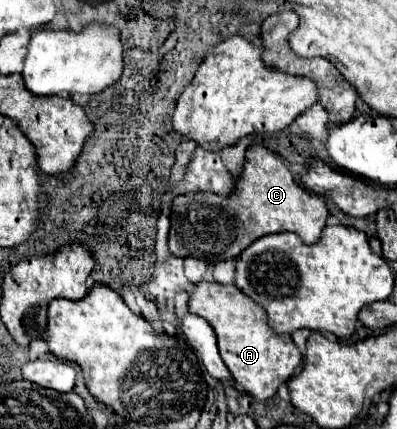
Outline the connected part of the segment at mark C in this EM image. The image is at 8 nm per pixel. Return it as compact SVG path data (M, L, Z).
M254 144L246 150L240 180L230 194L198 192L180 194L172 200L168 248L174 256L182 258L194 256L204 262L234 260L254 240L266 234L294 232L304 244L314 244L326 226L326 218L328 208L324 200L296 184L292 172L278 154Z

